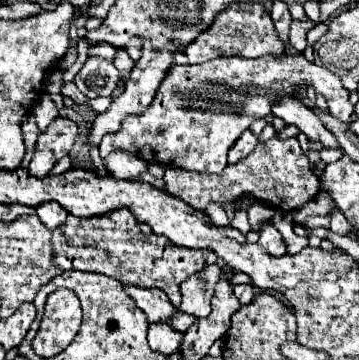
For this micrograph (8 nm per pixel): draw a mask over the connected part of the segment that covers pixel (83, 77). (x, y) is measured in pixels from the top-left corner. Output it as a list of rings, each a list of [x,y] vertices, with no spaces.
[[[91,56],[75,76],[75,84],[87,98],[111,96],[117,86],[117,74],[119,70],[113,66],[113,62]]]

